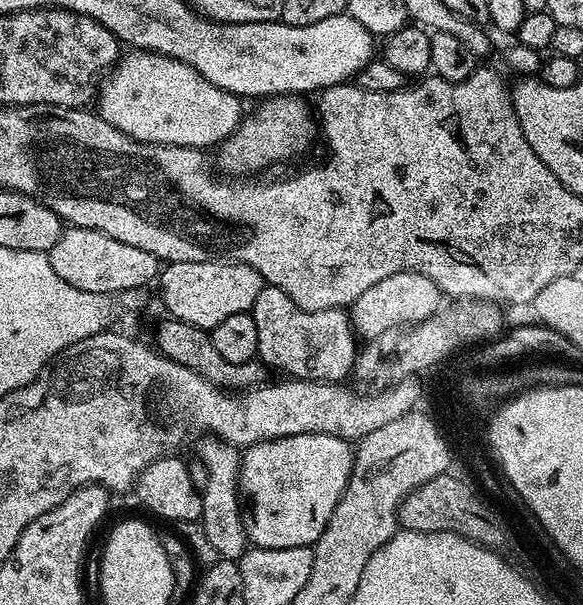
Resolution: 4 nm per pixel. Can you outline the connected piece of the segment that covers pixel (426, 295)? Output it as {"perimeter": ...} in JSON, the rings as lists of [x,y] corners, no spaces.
{"perimeter":[[[401,271],[392,273],[392,277],[384,277],[384,281],[376,281],[356,297],[356,301],[350,304],[348,314],[350,322],[354,324],[355,336],[362,335],[386,335],[393,327],[405,328],[407,325],[423,323],[437,315],[443,306],[444,296],[436,283],[424,277],[422,273]]]}

